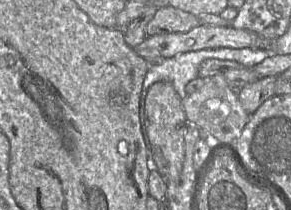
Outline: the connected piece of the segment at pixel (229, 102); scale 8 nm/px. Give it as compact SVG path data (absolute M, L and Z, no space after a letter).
M223 75L202 79L204 79L204 85L182 100L188 124L197 126L204 135L211 135L219 141L235 143L251 115L244 110L238 93L227 84Z

